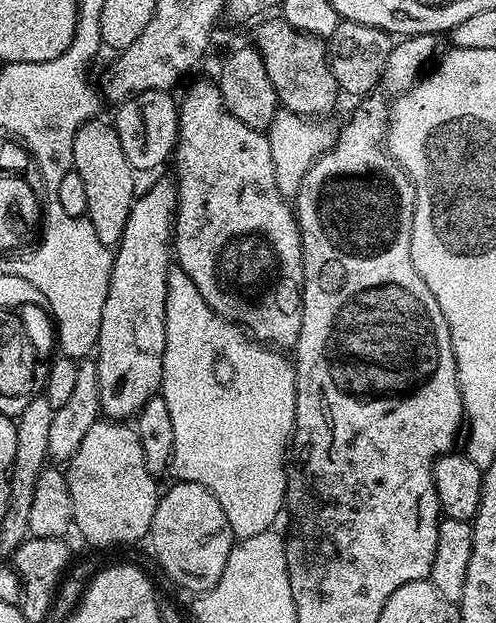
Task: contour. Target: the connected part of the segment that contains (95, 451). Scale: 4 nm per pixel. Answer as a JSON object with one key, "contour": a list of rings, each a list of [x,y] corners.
{"contour":[[[121,420],[91,424],[78,451],[67,462],[73,526],[93,546],[125,546],[148,535],[155,516],[158,479],[147,469],[136,429]]]}

